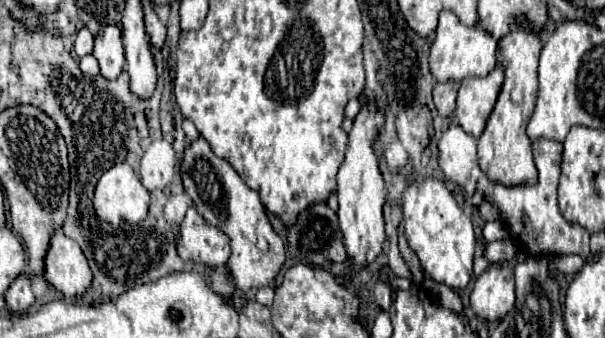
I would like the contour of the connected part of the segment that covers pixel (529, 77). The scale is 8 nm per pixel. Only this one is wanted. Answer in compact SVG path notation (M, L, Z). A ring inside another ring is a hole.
M518 28L516 32L504 36L498 44L498 60L506 68L506 80L486 124L486 130L478 140L478 158L480 168L488 176L488 180L502 186L536 184L536 164L532 158L532 144L526 136L526 124L536 106L540 50L542 40L536 34L526 32L526 28Z

